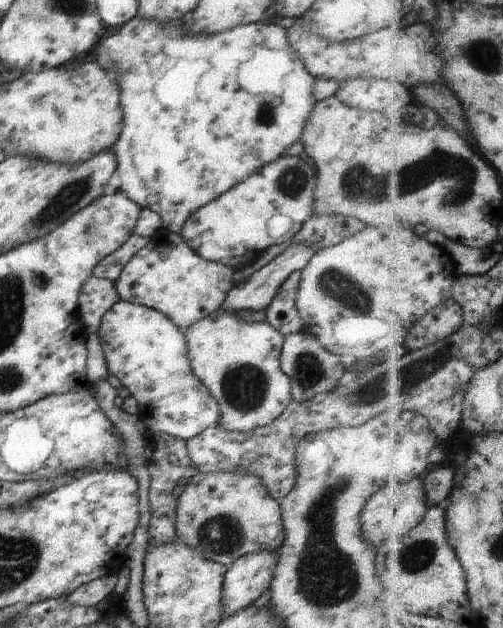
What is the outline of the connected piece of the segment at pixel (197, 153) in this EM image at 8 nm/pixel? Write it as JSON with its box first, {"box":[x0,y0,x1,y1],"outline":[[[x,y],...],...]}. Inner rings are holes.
{"box":[96,17,317,233],"outline":[[[134,17],[123,24],[116,34],[100,41],[100,44],[96,62],[118,83],[121,94],[123,127],[119,139],[113,146],[114,155],[117,159],[116,170],[120,176],[120,190],[142,209],[156,212],[162,219],[163,226],[173,233],[180,232],[186,219],[195,210],[212,202],[230,190],[230,187],[242,182],[242,179],[248,178],[263,164],[274,162],[287,146],[299,141],[309,112],[316,102],[313,97],[313,84],[317,78],[306,70],[299,54],[289,45],[284,28],[277,25],[262,24],[258,21],[213,35],[194,35],[185,32],[181,20],[160,23],[152,19]],[[256,54],[258,54],[258,96],[252,96],[252,94],[244,92],[244,88],[238,85],[238,68],[240,68],[240,64],[248,62]]]}

